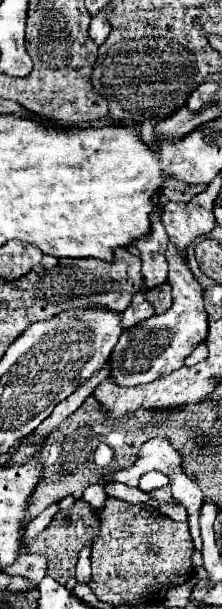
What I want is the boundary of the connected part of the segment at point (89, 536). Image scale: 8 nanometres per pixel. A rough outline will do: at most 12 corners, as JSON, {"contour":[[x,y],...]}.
{"contour":[[84,499],[58,511],[26,551],[48,559],[64,585],[80,551],[96,543],[100,515]]}

